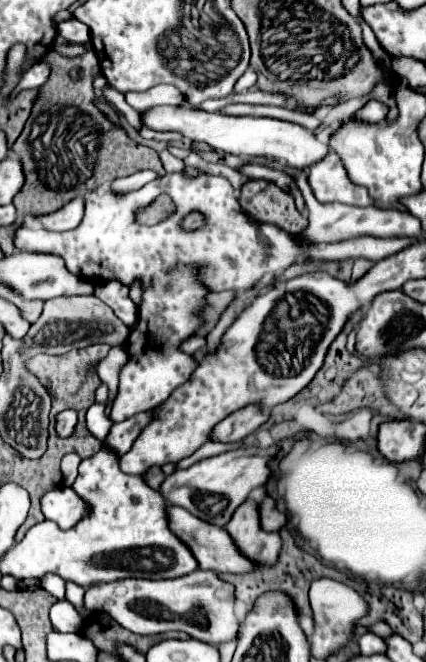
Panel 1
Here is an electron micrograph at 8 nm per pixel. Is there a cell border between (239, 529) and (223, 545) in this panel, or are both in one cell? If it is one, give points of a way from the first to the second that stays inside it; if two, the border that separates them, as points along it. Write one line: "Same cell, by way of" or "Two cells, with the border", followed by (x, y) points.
Two cells, with the border (225, 527), (225, 530), (230, 533), (231, 538), (236, 542), (237, 550), (242, 551), (247, 558), (251, 559), (251, 562), (259, 564), (260, 568)

